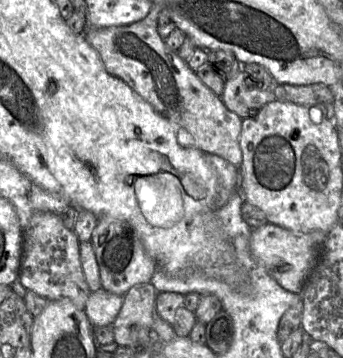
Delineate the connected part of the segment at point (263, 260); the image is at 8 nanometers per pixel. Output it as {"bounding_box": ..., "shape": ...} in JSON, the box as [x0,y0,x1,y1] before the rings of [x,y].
{"bounding_box":[249,223,327,293],"shape":[[[267,223],[251,231],[249,245],[253,257],[267,273],[285,290],[301,293],[303,286],[316,265],[320,248],[327,232],[316,230],[310,233],[296,232],[284,227]]]}

